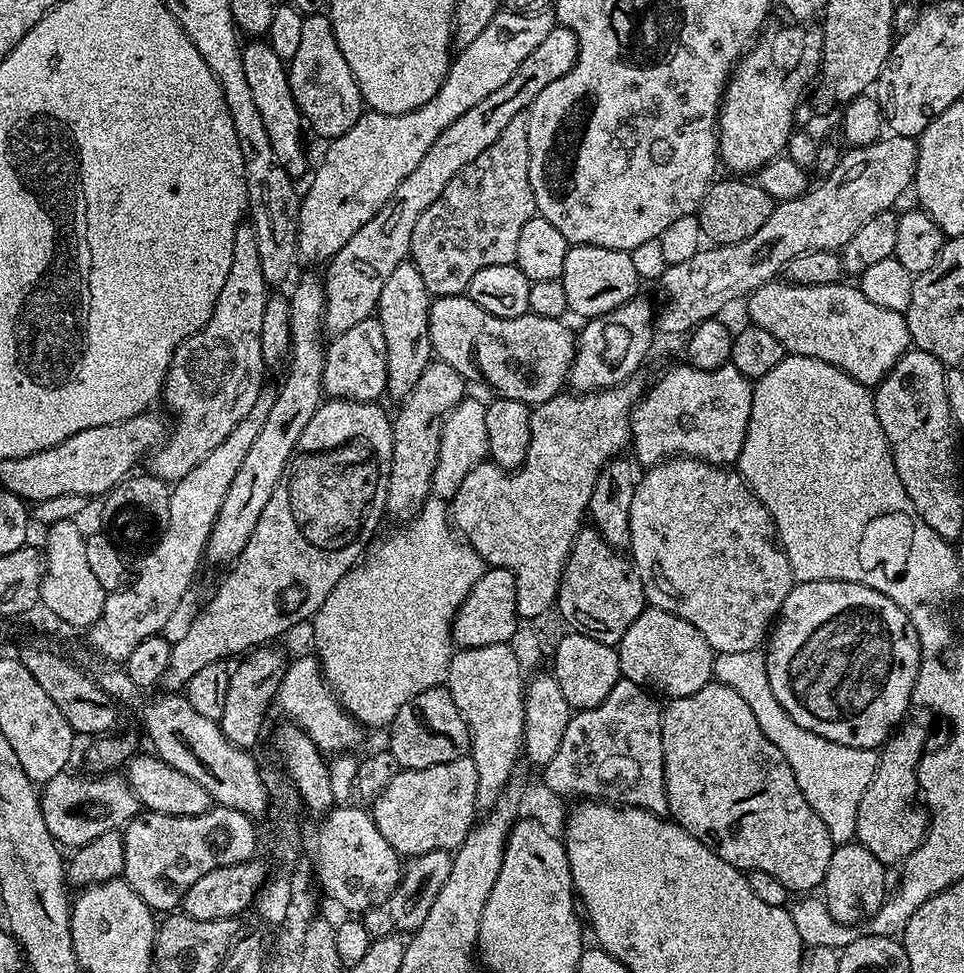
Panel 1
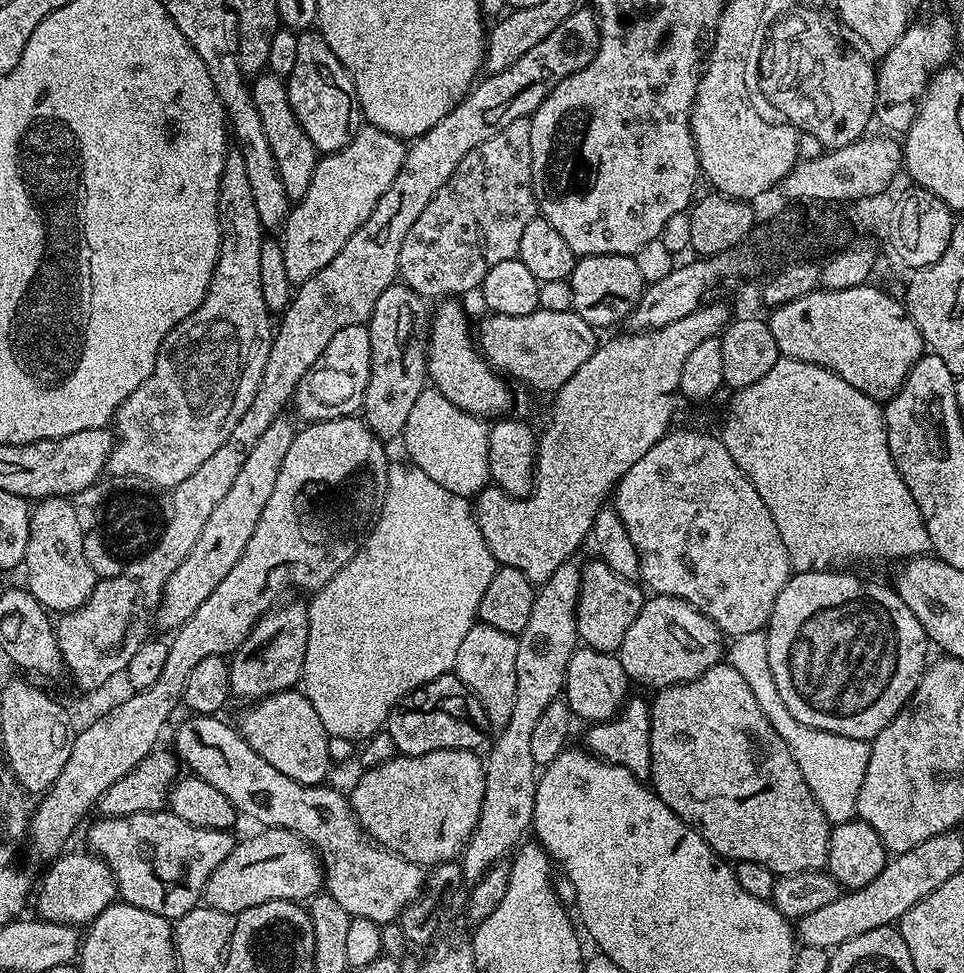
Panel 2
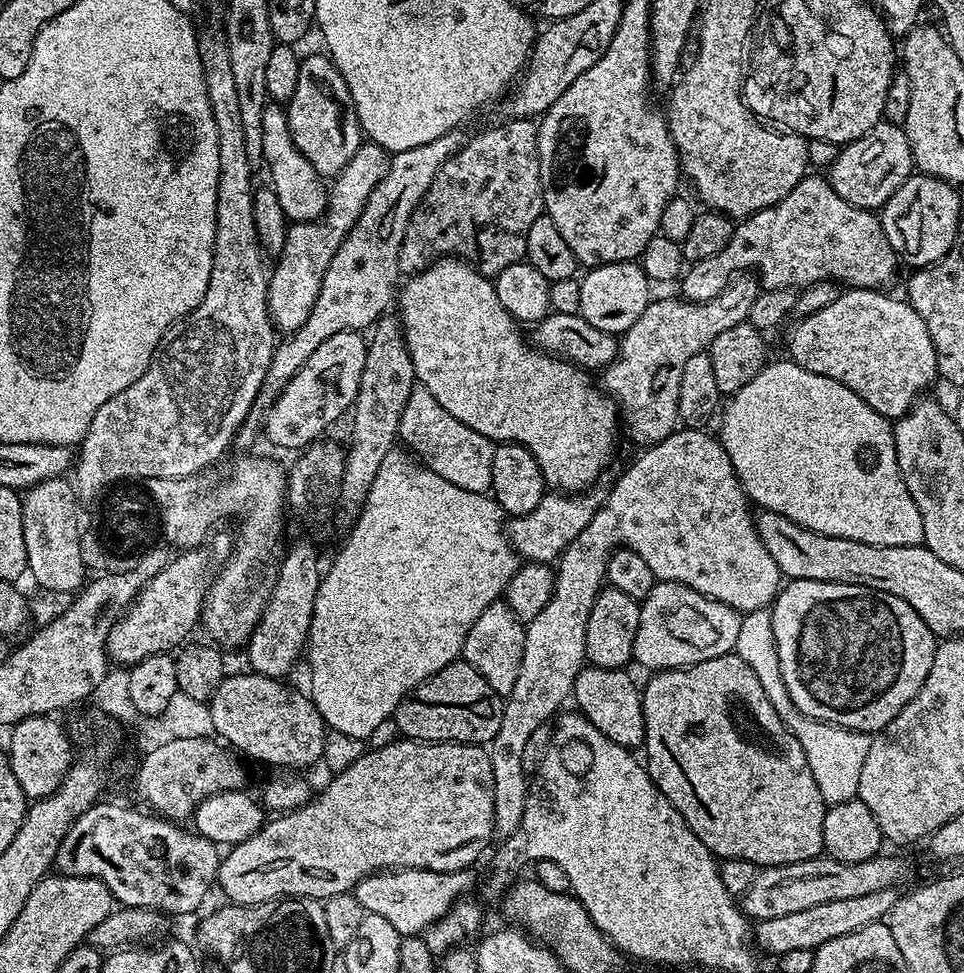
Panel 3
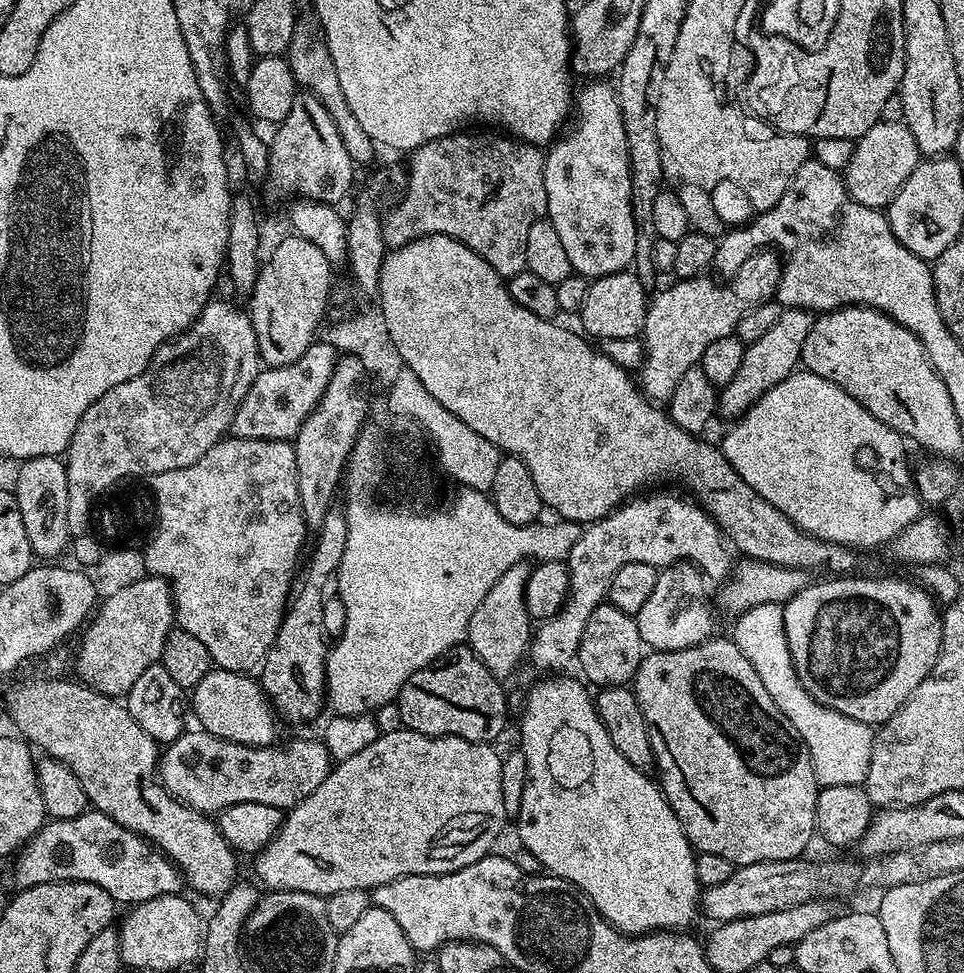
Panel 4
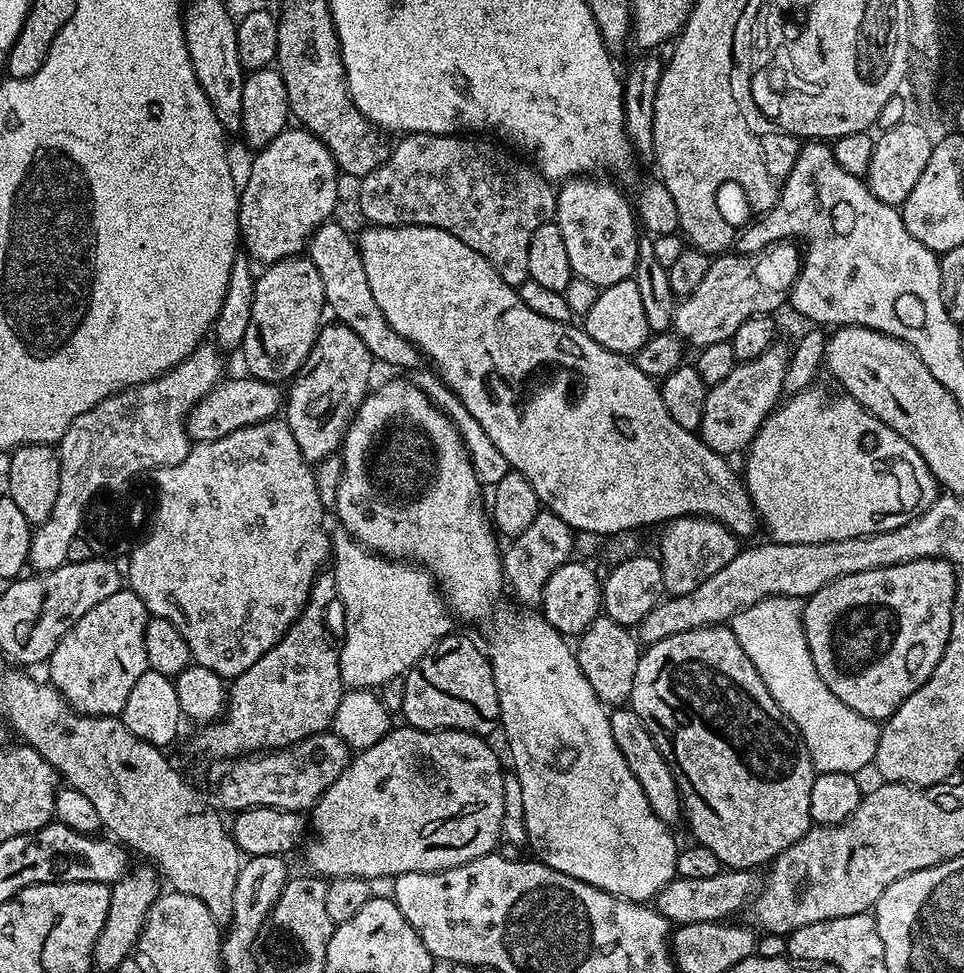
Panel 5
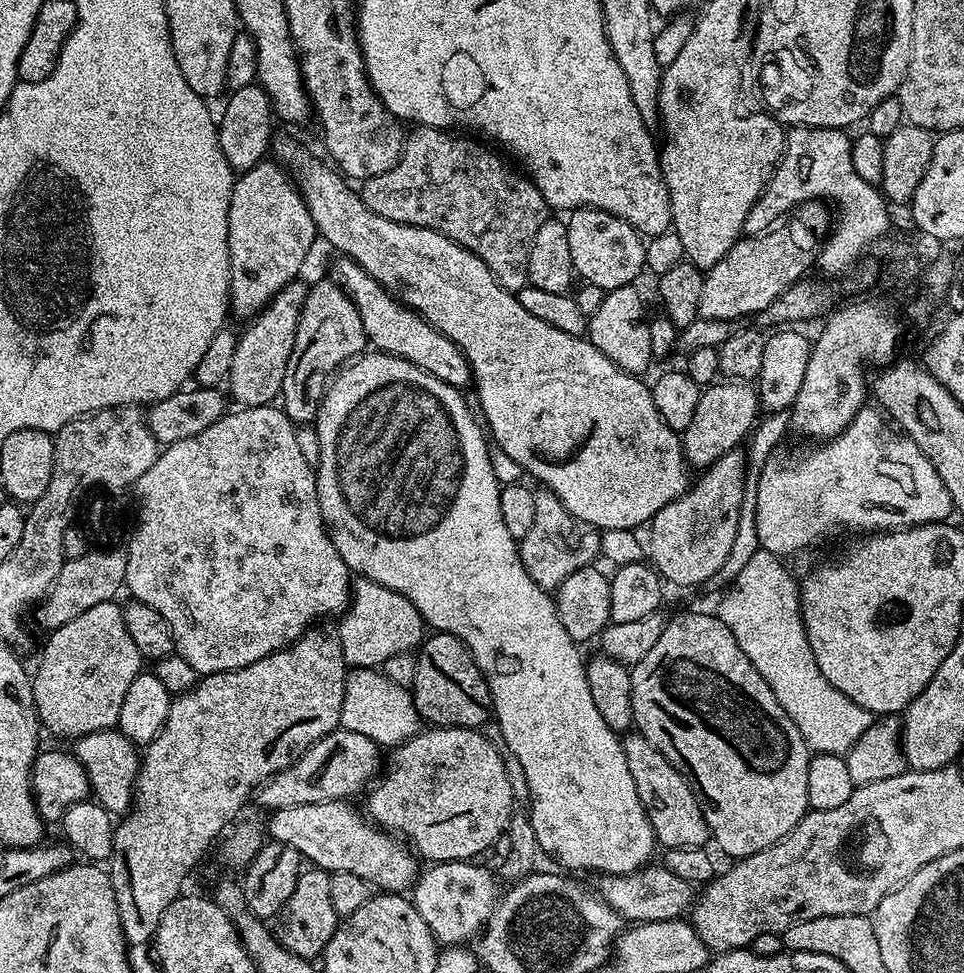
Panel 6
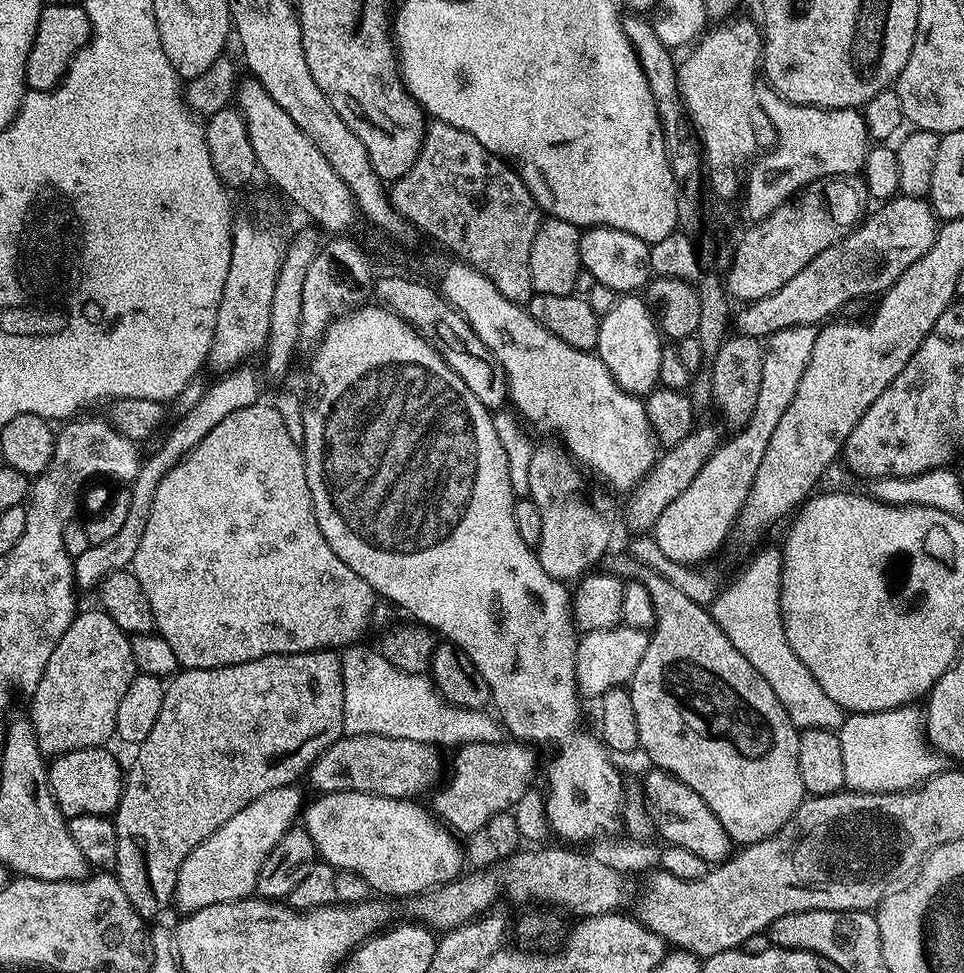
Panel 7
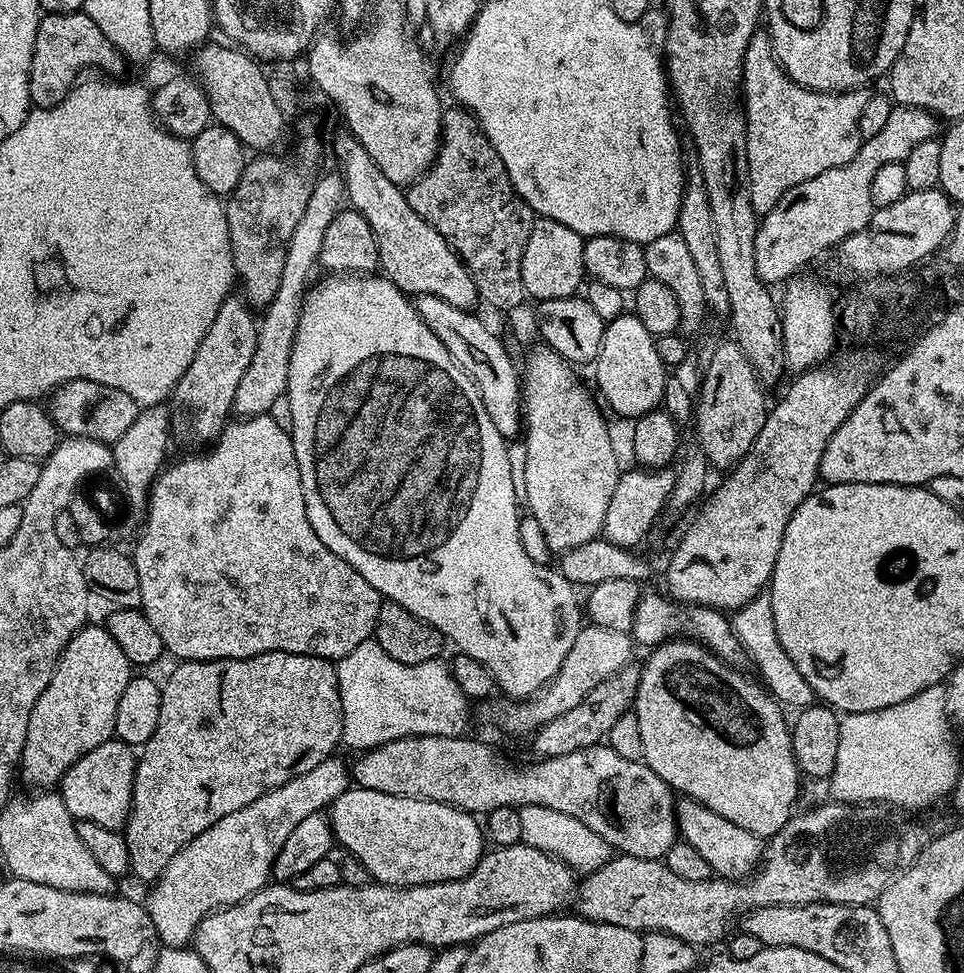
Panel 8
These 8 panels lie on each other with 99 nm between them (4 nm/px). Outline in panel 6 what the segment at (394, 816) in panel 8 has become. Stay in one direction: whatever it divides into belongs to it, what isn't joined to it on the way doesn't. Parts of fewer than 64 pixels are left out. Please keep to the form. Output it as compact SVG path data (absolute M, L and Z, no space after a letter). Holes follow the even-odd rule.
M342 800L330 802L314 802L310 806L290 806L278 808L271 813L272 821L268 824L268 832L277 844L289 844L298 850L298 854L309 865L323 868L331 874L358 874L373 889L384 894L404 894L415 885L418 879L418 857L407 843L401 842L393 833L377 826L363 811L351 808L351 803Z

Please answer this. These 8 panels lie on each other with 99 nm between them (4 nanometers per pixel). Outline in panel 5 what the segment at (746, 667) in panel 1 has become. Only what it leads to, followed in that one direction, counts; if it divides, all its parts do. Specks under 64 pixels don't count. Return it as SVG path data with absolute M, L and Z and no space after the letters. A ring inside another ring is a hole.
M765 602L744 608L730 621L738 646L746 650L746 658L754 662L758 678L766 682L770 698L778 702L782 714L794 722L817 773L850 772L860 774L876 758L881 725L875 720L850 710L842 698L830 694L830 686L822 682L804 633L804 604L800 602Z

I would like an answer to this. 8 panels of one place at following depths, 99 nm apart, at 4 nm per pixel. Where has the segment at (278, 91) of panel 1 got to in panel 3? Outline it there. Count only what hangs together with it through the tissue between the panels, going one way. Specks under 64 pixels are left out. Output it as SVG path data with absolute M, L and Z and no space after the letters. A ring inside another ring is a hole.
M269 103L262 114L262 154L263 167L268 168L268 180L279 205L292 222L316 222L328 207L329 189L325 177L320 176L310 162L294 146L294 138L288 129L287 111L279 103Z

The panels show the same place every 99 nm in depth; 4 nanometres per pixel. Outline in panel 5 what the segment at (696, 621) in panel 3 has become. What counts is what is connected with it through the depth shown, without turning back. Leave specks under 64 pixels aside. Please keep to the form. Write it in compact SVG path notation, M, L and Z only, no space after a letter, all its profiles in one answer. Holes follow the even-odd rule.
M679 516L676 520L669 520L661 532L664 533L660 536L658 559L662 566L664 591L669 597L698 590L706 578L718 574L718 570L733 560L738 551L738 537L709 516Z

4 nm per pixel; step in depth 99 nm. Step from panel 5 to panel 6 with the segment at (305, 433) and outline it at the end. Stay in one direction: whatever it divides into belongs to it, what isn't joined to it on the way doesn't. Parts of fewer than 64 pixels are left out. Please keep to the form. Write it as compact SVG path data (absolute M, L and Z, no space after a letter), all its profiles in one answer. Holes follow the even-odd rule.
M332 278L320 280L316 285L313 283L302 308L298 334L294 336L294 350L290 354L290 362L286 362L286 378L282 378L282 390L278 397L293 424L301 426L315 421L334 373L368 347L362 314L358 314L348 293Z

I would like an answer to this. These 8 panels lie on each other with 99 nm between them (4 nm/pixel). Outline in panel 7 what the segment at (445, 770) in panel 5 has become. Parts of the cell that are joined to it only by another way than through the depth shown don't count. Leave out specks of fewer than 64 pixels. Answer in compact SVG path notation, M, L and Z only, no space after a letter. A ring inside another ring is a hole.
M474 742L459 745L455 752L456 757L450 760L446 779L431 793L431 811L435 819L461 837L472 836L475 832L480 834L493 816L515 808L522 794L533 787L537 749L523 742Z

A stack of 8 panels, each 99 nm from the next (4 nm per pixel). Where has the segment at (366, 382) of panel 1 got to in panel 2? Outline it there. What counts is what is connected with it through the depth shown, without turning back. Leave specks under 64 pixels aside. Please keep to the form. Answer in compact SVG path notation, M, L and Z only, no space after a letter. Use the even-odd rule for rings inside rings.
M363 324L346 326L330 338L330 346L322 350L322 358L306 370L298 382L292 404L304 422L333 420L343 416L356 416L363 409L366 382L370 378L370 334Z

